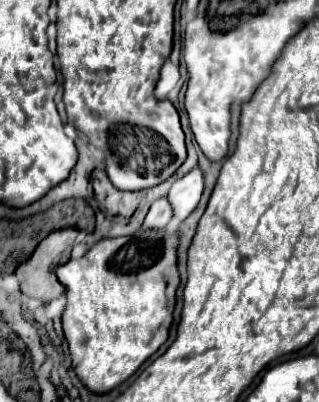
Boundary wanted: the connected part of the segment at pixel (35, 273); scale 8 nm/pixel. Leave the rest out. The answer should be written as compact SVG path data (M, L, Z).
M62 228L46 236L34 254L16 268L22 294L40 302L50 302L64 294L64 286L56 278L56 268L70 260L70 250L78 236L76 228Z

